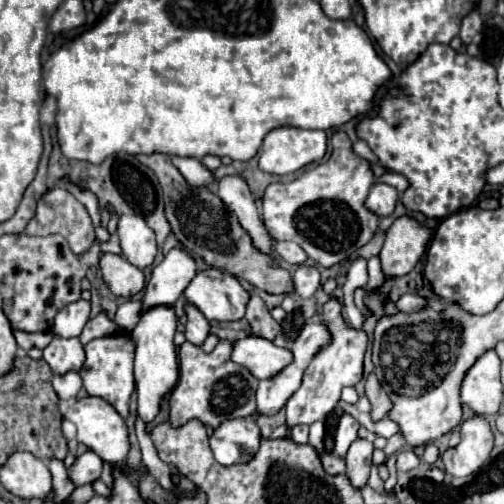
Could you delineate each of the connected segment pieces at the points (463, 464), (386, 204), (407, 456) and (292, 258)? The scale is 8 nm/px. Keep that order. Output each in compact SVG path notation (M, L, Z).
M475 415L467 419L461 429L461 443L443 453L445 471L453 477L467 477L477 473L493 449L493 431L485 417Z
M375 183L367 195L365 207L379 217L389 217L395 209L397 199L399 199L397 189L393 189L391 185L385 185L385 183Z
M405 449L397 453L397 471L411 471L421 463L421 459L413 453L413 449Z
M277 241L277 243L275 243L275 251L277 251L277 255L279 255L283 261L287 261L287 263L297 263L297 265L301 265L301 263L307 261L305 251L303 251L297 243L293 243L293 241Z

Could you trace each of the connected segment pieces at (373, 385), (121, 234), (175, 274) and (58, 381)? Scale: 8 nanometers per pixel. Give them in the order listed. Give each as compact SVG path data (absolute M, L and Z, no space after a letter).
M373 373L365 381L365 395L367 395L369 403L371 403L371 417L373 417L373 421L381 421L383 417L387 417L387 413L391 411L391 399L383 391L381 383L377 381L377 377Z
M135 213L121 215L117 237L121 241L123 255L131 265L145 269L147 265L153 263L157 255L155 233L151 231L151 227L145 223L141 215L135 215Z
M173 247L153 269L153 277L143 295L145 309L155 305L173 305L195 275L195 257L183 247Z
M65 373L53 377L53 389L61 399L73 399L81 389L81 377L77 373Z

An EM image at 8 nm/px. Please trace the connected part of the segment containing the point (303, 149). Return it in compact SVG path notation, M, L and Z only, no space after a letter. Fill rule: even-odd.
M269 131L263 139L263 147L259 153L259 169L271 175L287 175L297 169L321 161L327 149L325 131Z

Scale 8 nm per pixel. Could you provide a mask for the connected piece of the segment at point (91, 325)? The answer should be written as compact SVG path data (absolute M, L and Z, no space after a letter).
M99 313L95 319L89 319L89 321L87 321L87 325L85 325L83 333L79 335L79 339L81 339L81 343L85 345L85 343L89 343L91 339L107 337L107 335L111 335L111 333L115 333L115 331L119 331L119 327L117 327L111 319L107 319L105 313Z

